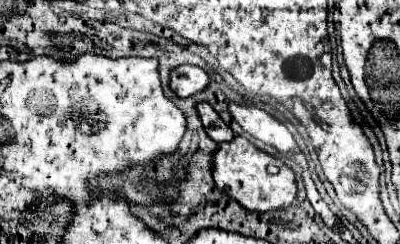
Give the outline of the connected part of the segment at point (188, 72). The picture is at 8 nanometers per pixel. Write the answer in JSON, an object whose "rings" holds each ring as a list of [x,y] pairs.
{"rings":[[[184,64],[184,66],[174,68],[174,72],[170,76],[170,88],[180,98],[194,96],[194,94],[206,90],[208,84],[210,84],[210,76],[202,68],[190,66],[190,64]]]}

